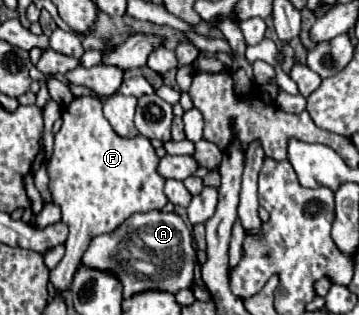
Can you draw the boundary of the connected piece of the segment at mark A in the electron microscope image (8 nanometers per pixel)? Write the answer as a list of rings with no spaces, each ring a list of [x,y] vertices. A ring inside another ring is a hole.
[[[160,210],[134,214],[126,222],[122,222],[122,226],[118,226],[112,234],[96,236],[82,256],[84,266],[114,274],[122,284],[124,298],[132,298],[148,290],[176,294],[184,288],[192,288],[194,260],[196,252],[192,248],[192,234],[184,220],[176,212],[164,214]]]

